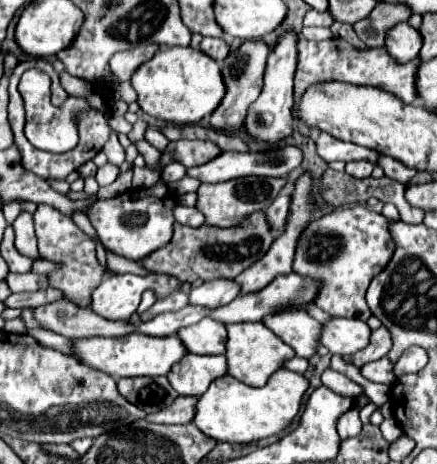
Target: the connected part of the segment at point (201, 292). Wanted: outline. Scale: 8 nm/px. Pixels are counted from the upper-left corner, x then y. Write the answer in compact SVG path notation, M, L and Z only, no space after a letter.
M213 279L203 283L201 287L195 287L189 295L191 305L207 305L207 307L219 307L229 301L233 301L241 293L241 287L233 279Z

